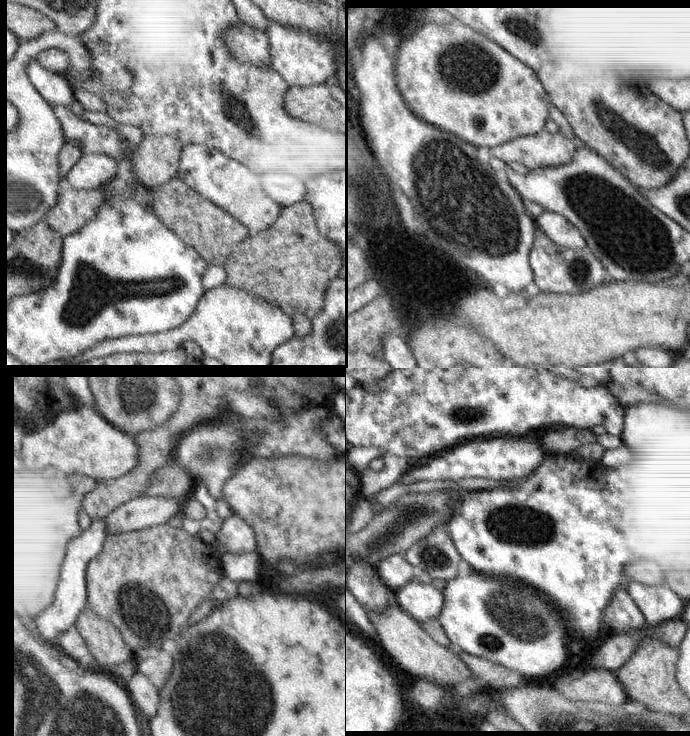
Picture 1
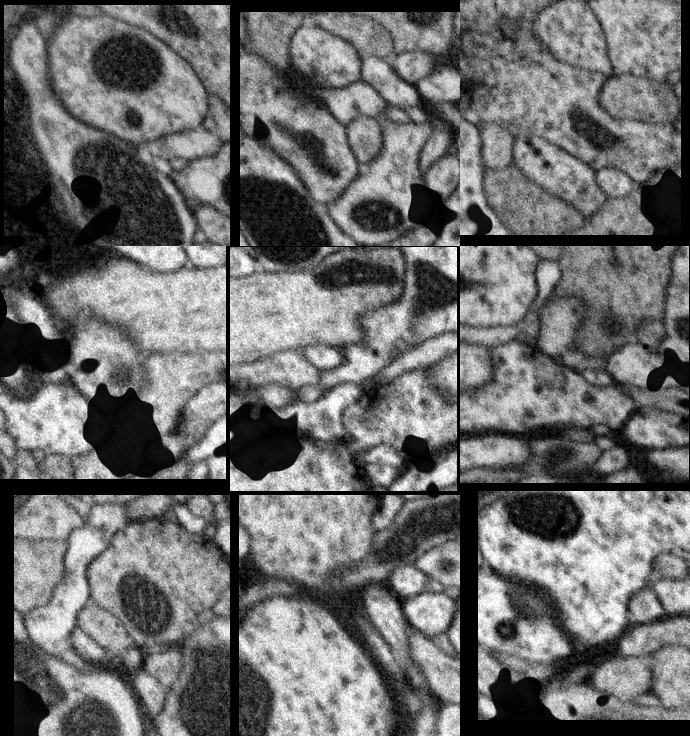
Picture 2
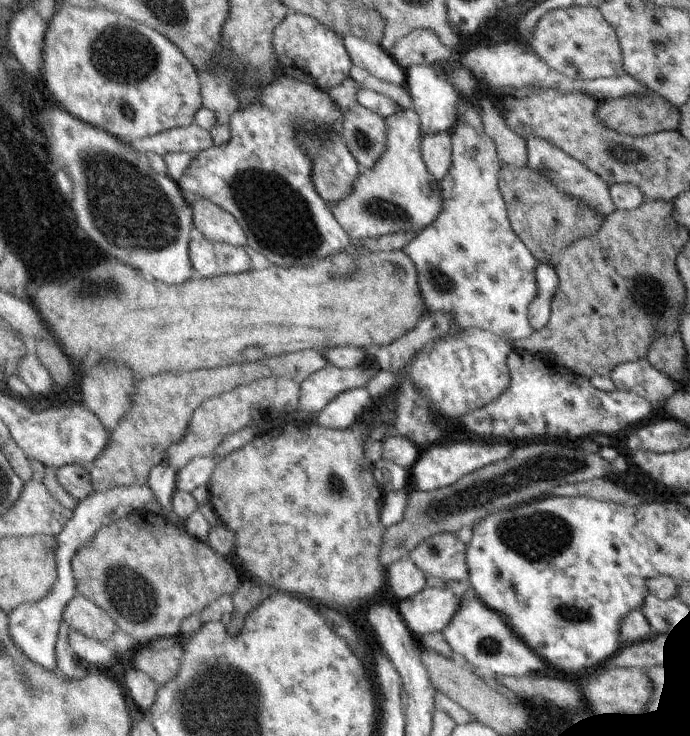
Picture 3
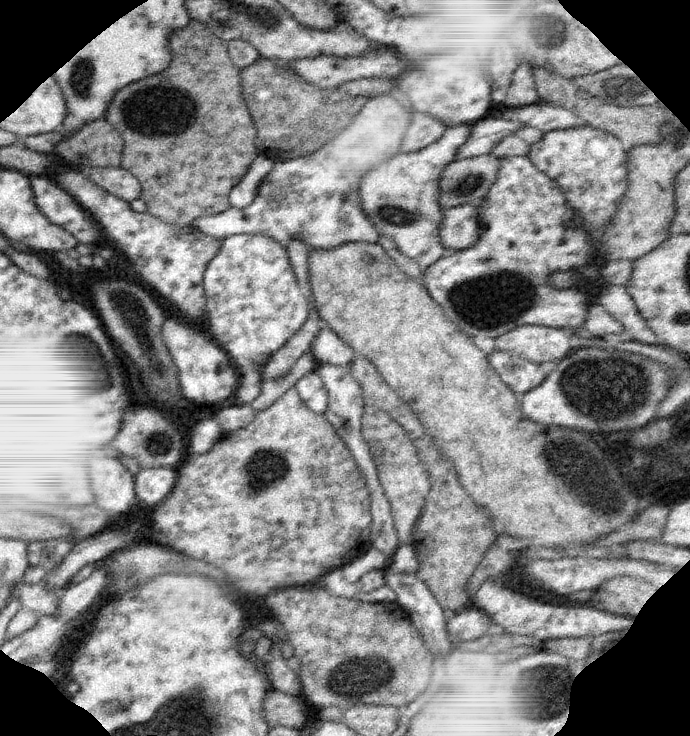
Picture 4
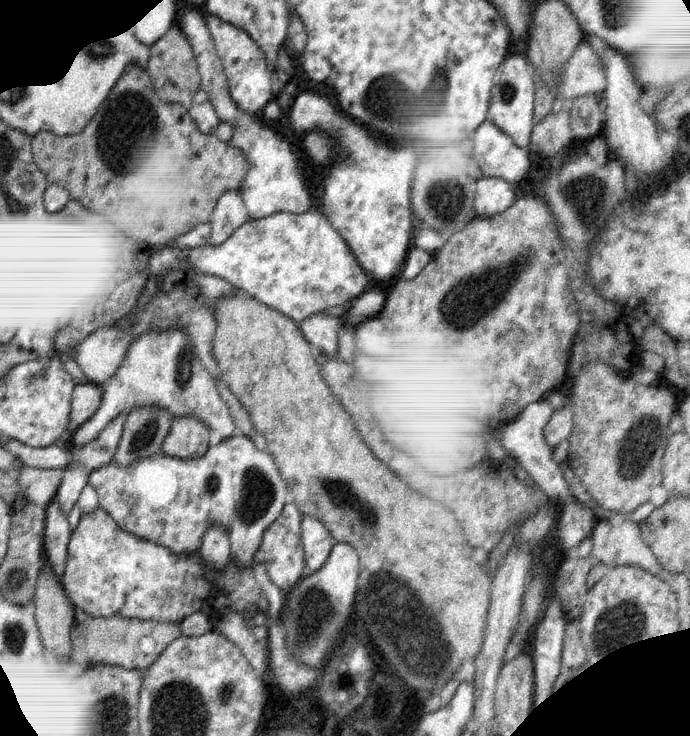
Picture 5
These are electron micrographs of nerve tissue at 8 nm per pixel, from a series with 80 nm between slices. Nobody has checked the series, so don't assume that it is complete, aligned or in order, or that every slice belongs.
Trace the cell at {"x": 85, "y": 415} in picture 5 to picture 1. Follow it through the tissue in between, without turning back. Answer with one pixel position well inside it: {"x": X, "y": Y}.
{"x": 90, "y": 172}

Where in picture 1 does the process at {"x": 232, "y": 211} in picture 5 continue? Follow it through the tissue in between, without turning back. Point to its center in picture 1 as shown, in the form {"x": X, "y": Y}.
{"x": 125, "y": 273}

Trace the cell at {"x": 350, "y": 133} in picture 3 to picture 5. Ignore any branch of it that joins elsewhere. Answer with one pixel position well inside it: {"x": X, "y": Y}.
{"x": 145, "y": 428}

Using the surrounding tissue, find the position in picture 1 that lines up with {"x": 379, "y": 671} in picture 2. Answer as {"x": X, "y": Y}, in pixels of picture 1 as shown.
{"x": 372, "y": 661}

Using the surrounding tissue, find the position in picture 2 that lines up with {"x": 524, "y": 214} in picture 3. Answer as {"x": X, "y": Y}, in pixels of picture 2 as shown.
{"x": 514, "y": 203}

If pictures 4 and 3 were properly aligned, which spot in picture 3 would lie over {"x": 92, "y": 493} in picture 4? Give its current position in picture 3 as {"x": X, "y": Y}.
{"x": 452, "y": 628}

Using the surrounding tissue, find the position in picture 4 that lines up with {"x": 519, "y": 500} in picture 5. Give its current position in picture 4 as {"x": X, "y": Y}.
{"x": 440, "y": 564}

